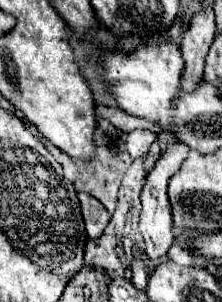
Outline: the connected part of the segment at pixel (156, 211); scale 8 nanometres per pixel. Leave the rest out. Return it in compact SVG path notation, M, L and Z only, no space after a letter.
M174 143L168 147L168 151L158 159L156 167L152 169L152 173L146 177L144 189L142 189L142 211L140 211L140 235L144 239L144 251L150 259L160 259L168 253L170 245L174 243L174 233L172 233L172 209L170 209L170 199L168 199L168 179L180 169L182 161L186 159L186 155L190 153L190 149L182 143Z

